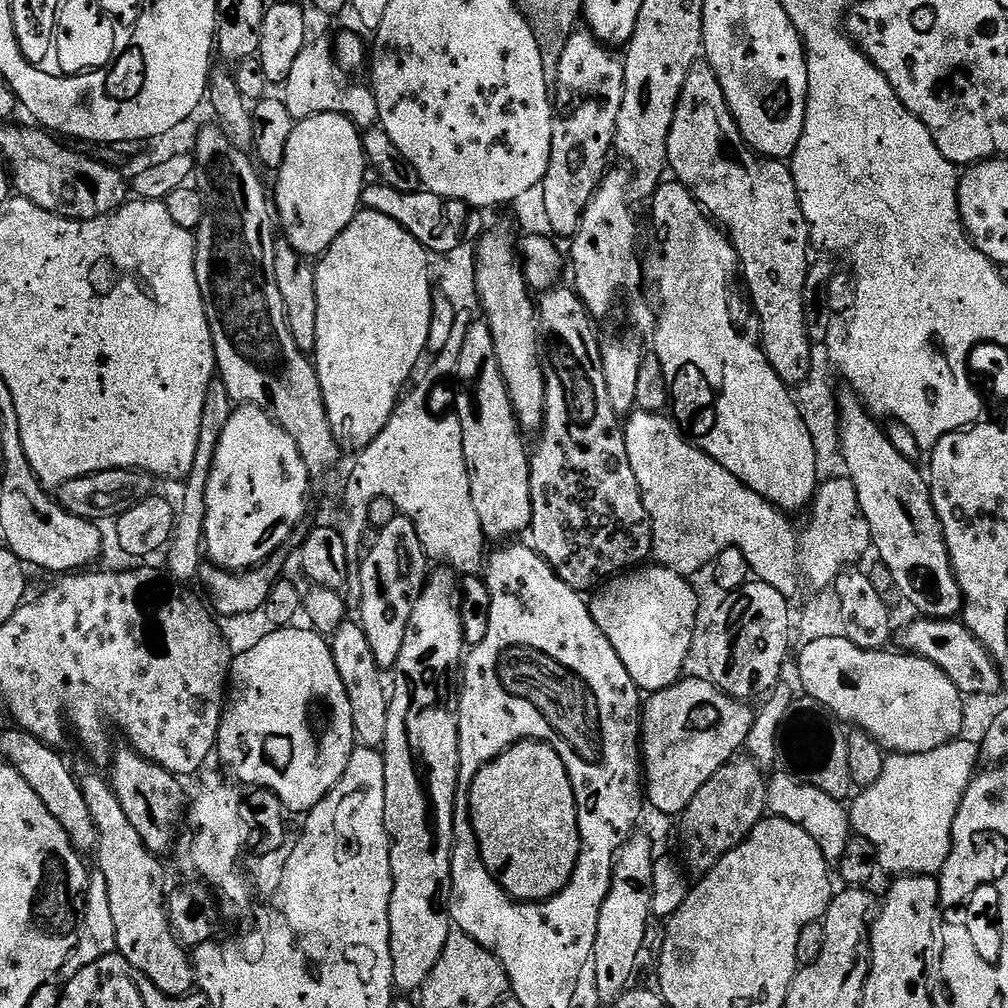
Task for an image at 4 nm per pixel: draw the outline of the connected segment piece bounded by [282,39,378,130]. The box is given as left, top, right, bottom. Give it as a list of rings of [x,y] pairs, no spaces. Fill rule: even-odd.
[[[309,39],[305,43],[304,48],[294,58],[294,64],[290,66],[288,77],[284,79],[282,85],[282,99],[284,108],[287,110],[289,117],[293,121],[299,122],[308,116],[317,116],[318,114],[326,114],[327,112],[339,112],[340,115],[348,117],[357,128],[367,130],[377,123],[376,115],[376,99],[372,97],[371,91],[367,87],[359,88],[356,84],[344,84],[341,69],[338,67],[333,49],[324,40]]]

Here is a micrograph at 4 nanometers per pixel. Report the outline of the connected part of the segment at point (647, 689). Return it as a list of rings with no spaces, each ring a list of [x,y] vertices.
[[[663,566],[637,567],[617,574],[603,585],[604,589],[590,600],[592,617],[610,642],[626,668],[626,674],[645,693],[660,692],[681,679],[684,659],[688,656],[688,643],[692,640],[692,627],[696,624],[696,592],[679,572]]]

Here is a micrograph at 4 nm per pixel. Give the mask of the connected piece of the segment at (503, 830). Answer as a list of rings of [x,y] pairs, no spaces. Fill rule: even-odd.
[[[519,740],[483,764],[467,788],[467,815],[480,848],[480,860],[501,890],[517,902],[549,900],[560,892],[568,884],[578,855],[576,803],[562,758],[554,754],[550,745],[541,744],[539,740]]]

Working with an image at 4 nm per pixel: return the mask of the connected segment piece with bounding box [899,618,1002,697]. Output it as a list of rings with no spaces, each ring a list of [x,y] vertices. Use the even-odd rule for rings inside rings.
[[[916,618],[913,624],[901,630],[900,644],[905,653],[921,656],[926,662],[934,662],[934,666],[946,673],[950,682],[954,682],[954,686],[965,697],[988,696],[991,692],[1001,691],[1000,673],[992,657],[959,619]]]

